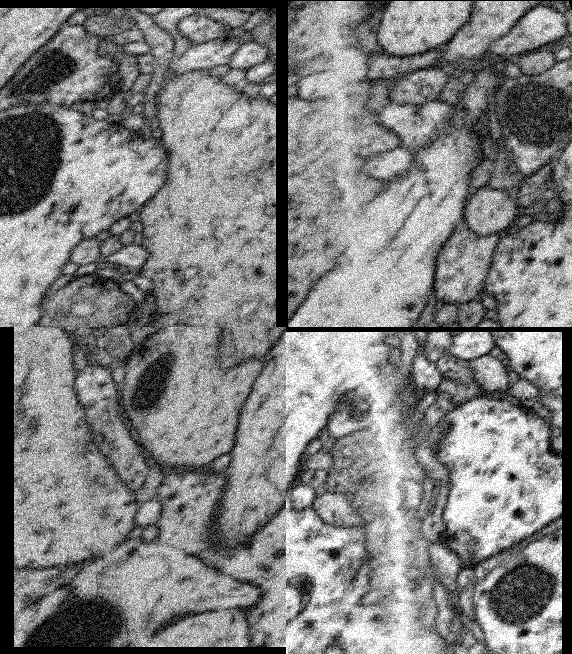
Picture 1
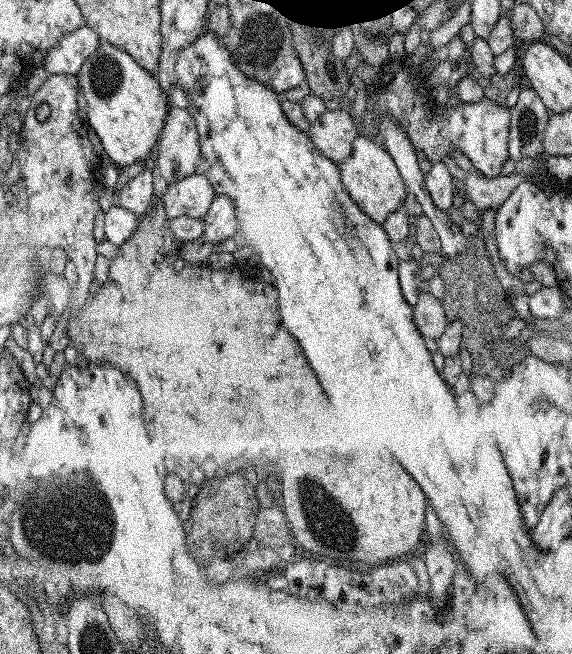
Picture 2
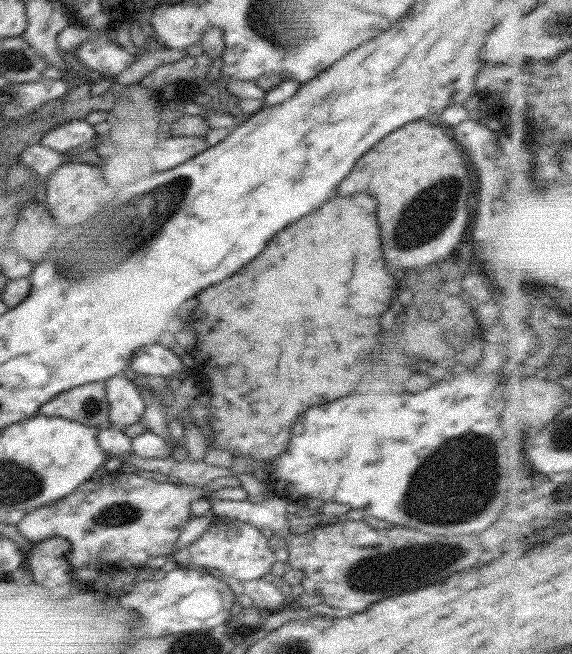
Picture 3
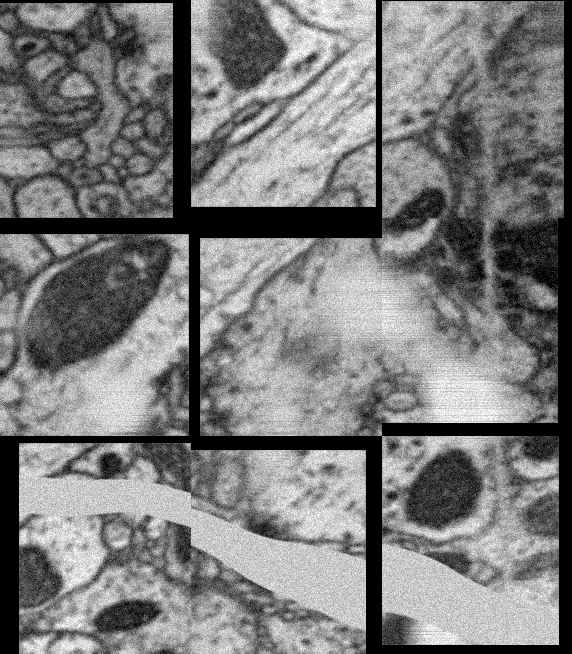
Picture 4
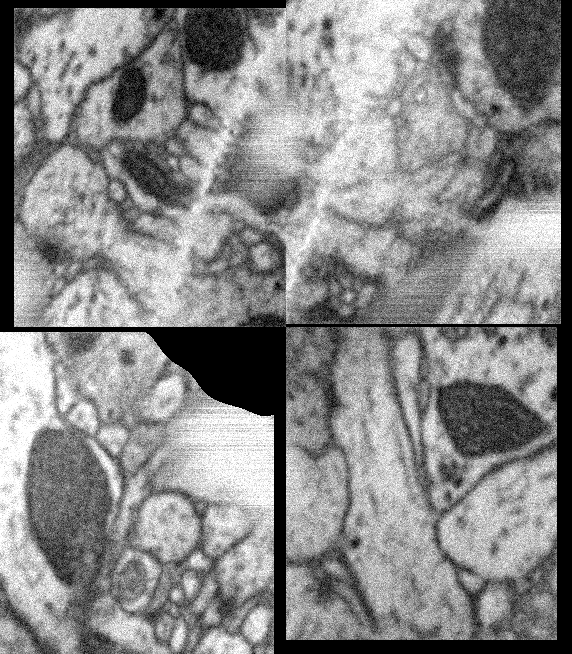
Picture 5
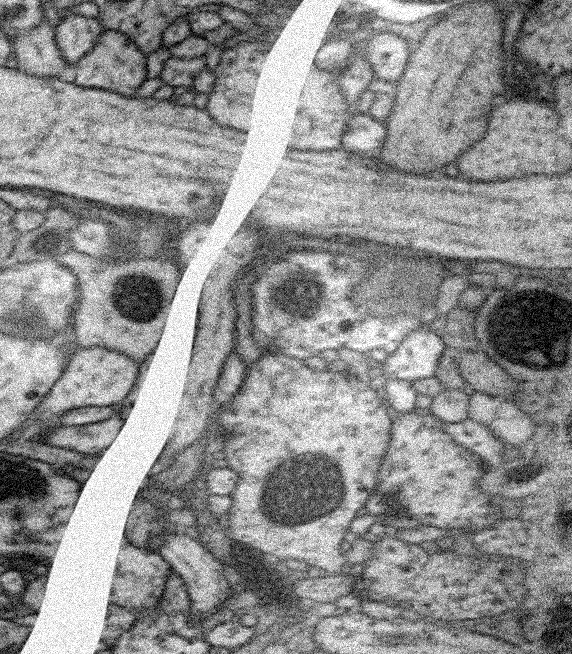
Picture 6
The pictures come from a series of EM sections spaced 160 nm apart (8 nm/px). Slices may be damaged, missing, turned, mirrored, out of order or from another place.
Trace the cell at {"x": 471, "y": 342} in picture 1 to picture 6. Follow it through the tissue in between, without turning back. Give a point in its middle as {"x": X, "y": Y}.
{"x": 76, "y": 36}

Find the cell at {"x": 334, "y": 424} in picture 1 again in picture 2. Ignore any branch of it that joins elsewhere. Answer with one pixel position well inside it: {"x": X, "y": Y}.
{"x": 429, "y": 318}

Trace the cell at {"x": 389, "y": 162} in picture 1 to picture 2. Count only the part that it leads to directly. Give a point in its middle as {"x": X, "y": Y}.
{"x": 220, "y": 222}

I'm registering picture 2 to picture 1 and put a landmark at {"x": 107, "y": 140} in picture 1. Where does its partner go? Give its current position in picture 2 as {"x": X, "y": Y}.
{"x": 66, "y": 419}

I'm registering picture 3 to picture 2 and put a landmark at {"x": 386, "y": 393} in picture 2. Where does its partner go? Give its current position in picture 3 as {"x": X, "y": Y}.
{"x": 283, "y": 166}

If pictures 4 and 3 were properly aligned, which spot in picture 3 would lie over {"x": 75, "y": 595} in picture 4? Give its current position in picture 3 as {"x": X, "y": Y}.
{"x": 63, "y": 498}

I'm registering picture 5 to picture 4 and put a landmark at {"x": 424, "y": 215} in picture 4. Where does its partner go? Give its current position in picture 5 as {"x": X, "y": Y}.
{"x": 551, "y": 188}

